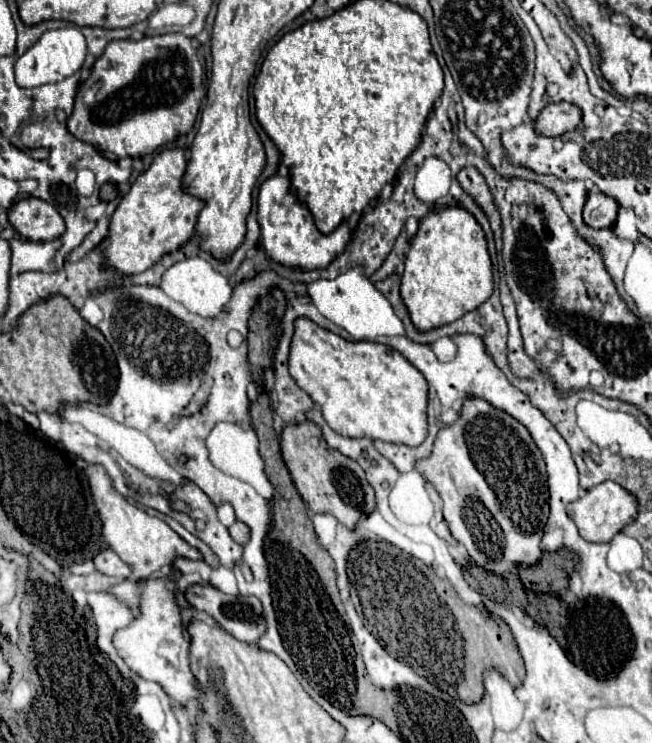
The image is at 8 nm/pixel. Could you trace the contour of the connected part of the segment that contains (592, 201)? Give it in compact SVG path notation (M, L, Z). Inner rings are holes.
M604 193L590 195L584 205L584 223L594 229L606 229L616 221L618 205L614 199L606 197Z

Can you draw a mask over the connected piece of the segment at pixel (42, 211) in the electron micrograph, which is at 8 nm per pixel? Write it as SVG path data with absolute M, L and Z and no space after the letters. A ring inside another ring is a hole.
M26 197L12 205L8 219L12 227L30 241L52 241L58 239L64 229L64 219L56 209L40 199Z

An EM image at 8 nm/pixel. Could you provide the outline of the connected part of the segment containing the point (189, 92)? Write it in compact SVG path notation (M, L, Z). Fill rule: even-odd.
M182 33L144 37L140 41L110 41L102 57L96 59L90 77L76 93L74 111L66 123L68 131L76 139L96 147L100 153L112 153L116 159L150 155L158 147L176 141L180 135L186 135L192 129L200 109L200 99L204 95L202 79L204 69L200 69L198 51Z

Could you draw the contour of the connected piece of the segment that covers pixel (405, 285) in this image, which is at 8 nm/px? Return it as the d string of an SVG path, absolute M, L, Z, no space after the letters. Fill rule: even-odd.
M444 207L440 211L426 215L420 221L418 233L410 243L410 251L406 255L406 269L400 279L400 295L416 329L430 331L460 319L464 313L480 307L492 295L492 289L492 261L486 249L484 231L478 225L478 221L462 207Z

